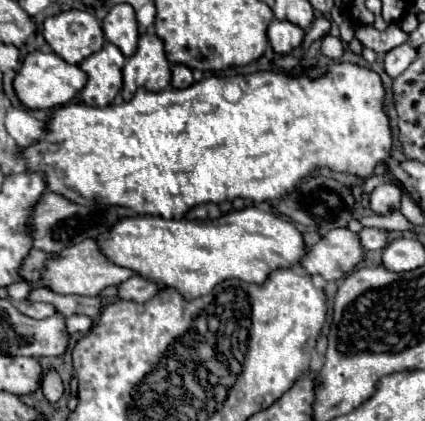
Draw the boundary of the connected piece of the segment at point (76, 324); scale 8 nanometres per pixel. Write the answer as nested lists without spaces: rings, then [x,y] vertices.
[[[70,316],[66,320],[66,330],[68,332],[88,332],[92,328],[94,320],[90,316]]]

